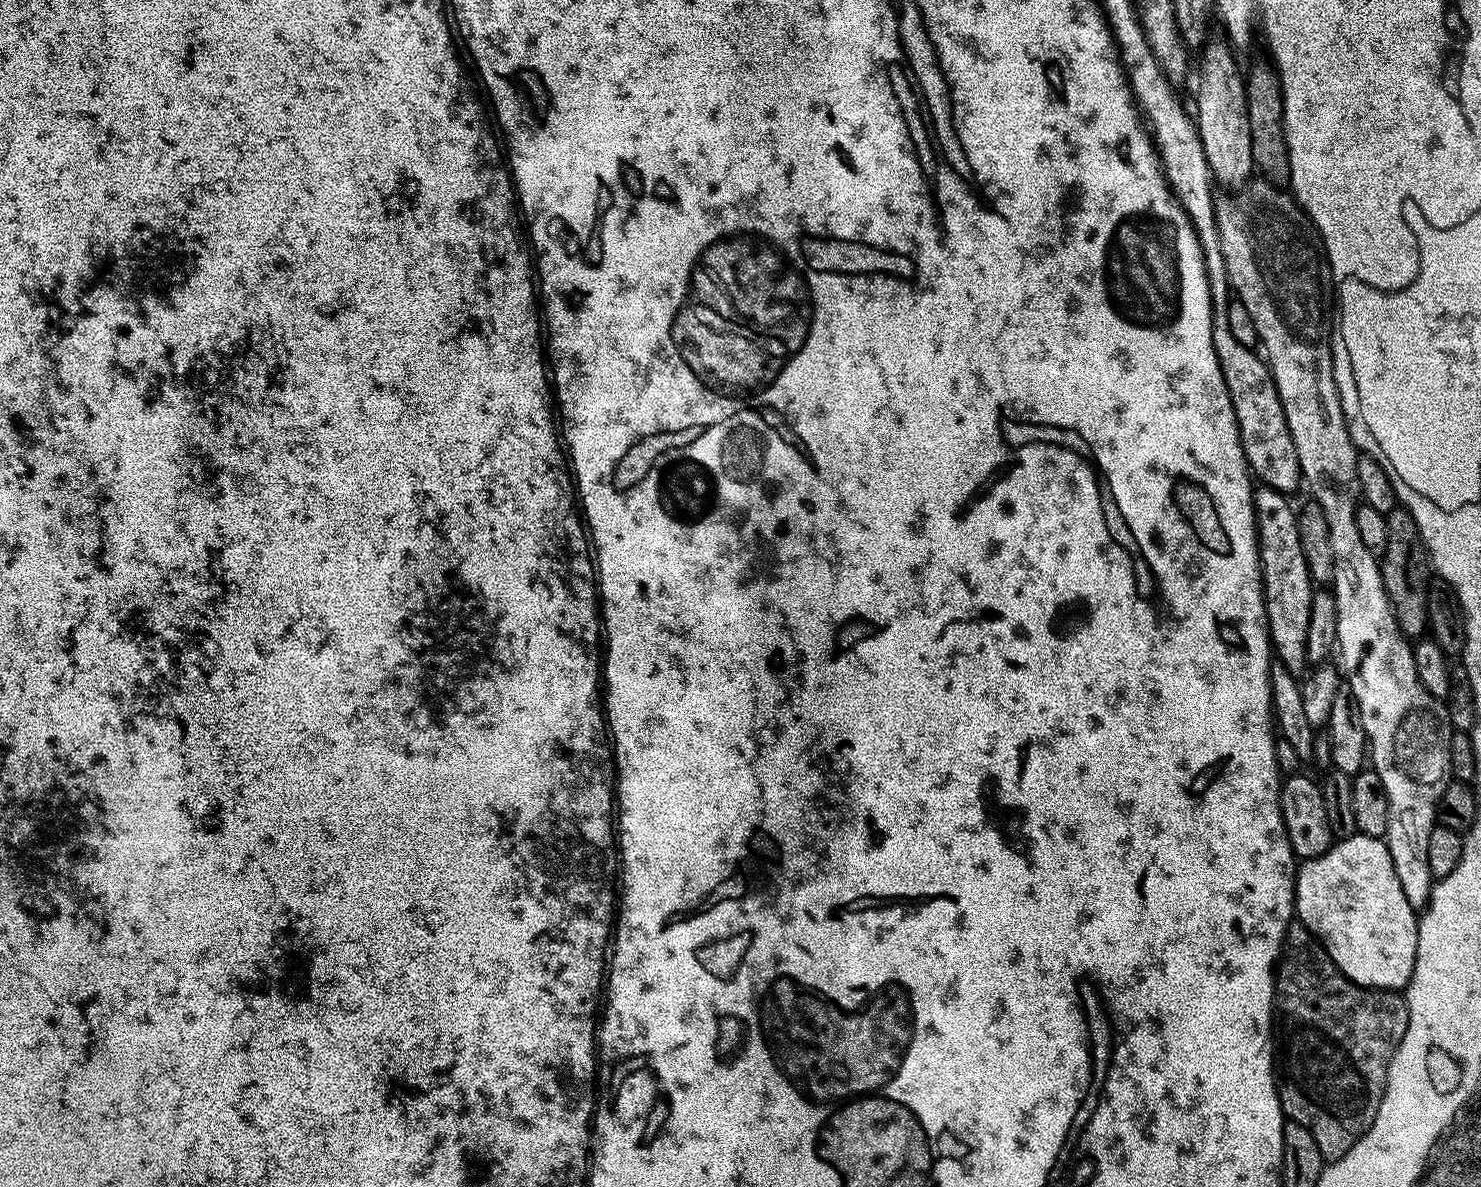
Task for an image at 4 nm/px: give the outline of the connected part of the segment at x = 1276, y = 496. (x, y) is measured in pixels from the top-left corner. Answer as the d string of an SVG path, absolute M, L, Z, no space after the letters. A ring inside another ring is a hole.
M1267 486L1257 487L1252 494L1256 511L1256 542L1260 546L1260 579L1264 582L1264 609L1268 615L1270 643L1275 659L1284 664L1292 676L1299 677L1310 664L1306 654L1306 630L1310 627L1314 581L1306 566L1306 554L1302 554L1302 538L1298 538L1297 509L1292 508L1288 500L1291 499L1285 493Z

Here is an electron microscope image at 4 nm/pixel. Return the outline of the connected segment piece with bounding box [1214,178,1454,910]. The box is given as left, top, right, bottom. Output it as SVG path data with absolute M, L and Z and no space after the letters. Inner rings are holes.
M1253 178L1239 190L1224 195L1228 196L1217 195L1214 201L1218 238L1222 242L1222 258L1226 262L1228 282L1235 299L1240 300L1250 313L1250 318L1254 318L1263 355L1276 383L1278 398L1284 404L1286 422L1294 438L1294 450L1298 450L1303 483L1306 488L1308 484L1315 504L1322 506L1322 514L1326 514L1326 523L1330 526L1330 546L1334 550L1331 587L1336 593L1338 606L1336 647L1341 660L1339 663L1342 668L1344 663L1347 687L1360 703L1362 726L1370 745L1371 767L1378 778L1382 778L1382 786L1386 786L1386 798L1390 798L1390 826L1386 837L1390 858L1394 862L1398 882L1402 882L1402 894L1406 894L1406 902L1420 910L1427 905L1434 883L1430 863L1427 862L1431 830L1438 824L1442 794L1454 779L1450 766L1450 742L1454 729L1448 717L1447 703L1434 699L1418 678L1412 644L1396 621L1396 611L1392 609L1382 582L1379 559L1366 550L1358 535L1358 525L1354 522L1356 506L1361 499L1358 449L1350 438L1334 378L1334 285L1328 258L1324 255L1324 241L1291 191L1269 184L1267 179Z

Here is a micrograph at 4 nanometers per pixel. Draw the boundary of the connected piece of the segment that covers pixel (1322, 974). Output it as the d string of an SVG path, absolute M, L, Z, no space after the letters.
M1293 922L1288 925L1288 935L1284 938L1282 949L1283 959L1279 961L1274 973L1276 982L1276 999L1274 1001L1274 1071L1276 1074L1276 1093L1280 1099L1280 1108L1288 1120L1298 1122L1298 1126L1306 1126L1310 1134L1314 1134L1314 1142L1318 1142L1318 1150L1322 1150L1325 1161L1331 1162L1342 1158L1368 1132L1378 1114L1378 1106L1384 1097L1386 1082L1388 1081L1388 1067L1402 1042L1408 1029L1408 1001L1399 991L1381 990L1379 988L1363 988L1350 982L1340 973L1338 966L1334 966L1320 941L1308 931L1305 924Z

